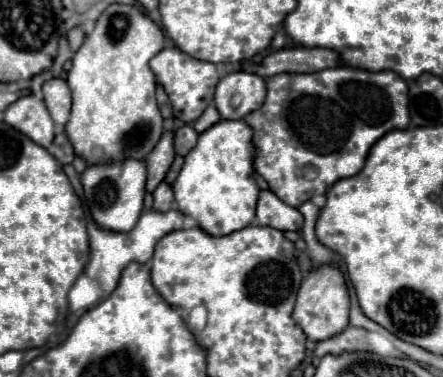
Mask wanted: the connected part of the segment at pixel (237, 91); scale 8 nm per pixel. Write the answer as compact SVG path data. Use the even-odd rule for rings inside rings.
M234 71L220 79L214 93L214 105L222 119L244 119L260 109L266 99L266 81L256 73Z

